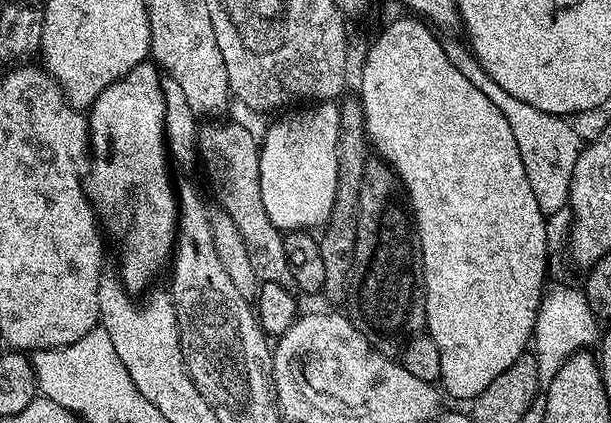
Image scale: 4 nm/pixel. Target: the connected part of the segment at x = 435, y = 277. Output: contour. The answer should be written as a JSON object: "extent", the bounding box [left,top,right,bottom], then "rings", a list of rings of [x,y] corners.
{"extent":[357,18,546,401],"rings":[[[419,18],[394,19],[374,39],[374,44],[366,51],[366,60],[362,63],[362,80],[358,83],[357,98],[362,105],[362,116],[366,119],[366,138],[369,146],[376,150],[377,158],[383,163],[389,163],[394,168],[401,186],[404,188],[405,198],[408,200],[409,210],[416,224],[418,249],[420,252],[420,266],[422,282],[426,296],[426,326],[425,330],[432,337],[436,349],[440,351],[440,387],[447,396],[454,399],[473,401],[516,357],[527,354],[532,343],[538,307],[542,304],[546,279],[546,216],[542,214],[540,205],[536,201],[536,193],[532,193],[532,185],[528,185],[528,173],[524,173],[524,161],[520,161],[520,149],[516,149],[516,137],[512,137],[512,129],[508,129],[508,121],[504,121],[504,113],[452,65],[446,56],[446,48],[442,41],[438,41],[433,30]]]}

